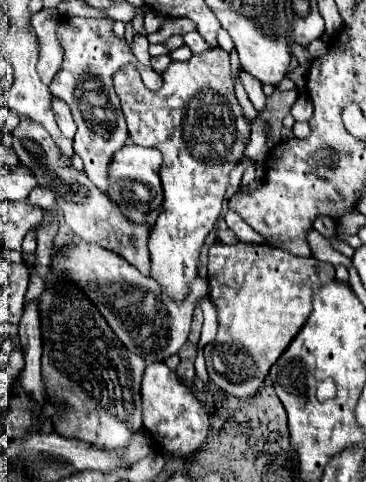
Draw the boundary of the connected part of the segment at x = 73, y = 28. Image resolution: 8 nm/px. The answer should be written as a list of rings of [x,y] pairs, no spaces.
[[[63,16],[59,20],[57,28],[57,38],[63,48],[63,64],[57,76],[53,78],[51,84],[51,94],[65,100],[67,106],[71,108],[73,120],[77,124],[77,134],[73,138],[73,148],[75,154],[81,156],[83,160],[83,170],[87,178],[101,190],[107,190],[107,166],[111,156],[125,146],[129,134],[127,134],[127,124],[125,116],[119,108],[119,98],[113,88],[113,74],[125,66],[125,64],[135,64],[135,68],[145,76],[147,88],[161,88],[163,80],[161,76],[139,64],[139,60],[133,56],[129,50],[125,38],[117,36],[113,32],[113,20],[103,18],[103,20],[93,20],[93,18],[67,18]]]

